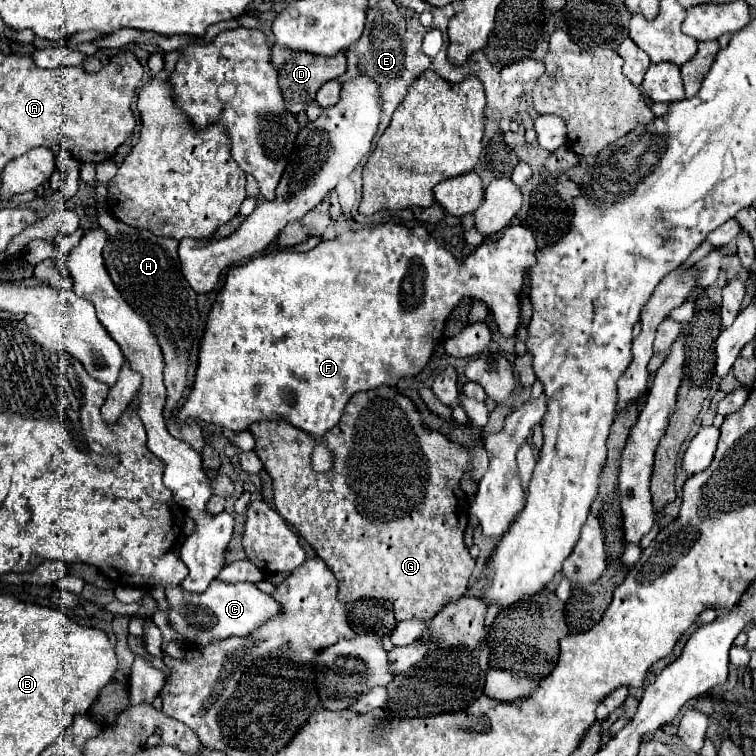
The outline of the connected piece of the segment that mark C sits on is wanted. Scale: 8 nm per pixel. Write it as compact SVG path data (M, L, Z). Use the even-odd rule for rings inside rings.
M214 580L206 592L194 594L182 586L164 588L168 602L168 622L170 626L194 644L210 644L212 640L226 640L230 636L246 636L258 624L264 624L270 616L276 616L278 602L272 596L260 592L252 582L226 584Z

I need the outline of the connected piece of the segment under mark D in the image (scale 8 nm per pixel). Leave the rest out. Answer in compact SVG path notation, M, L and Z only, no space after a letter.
M280 44L272 46L272 64L276 68L280 68L280 88L284 94L284 100L290 108L290 112L302 112L306 110L306 106L314 100L316 90L334 78L340 78L346 72L346 56L344 52L338 52L336 56L328 58L328 56L316 56L316 54L308 54L308 52L296 52L290 48L284 48Z

